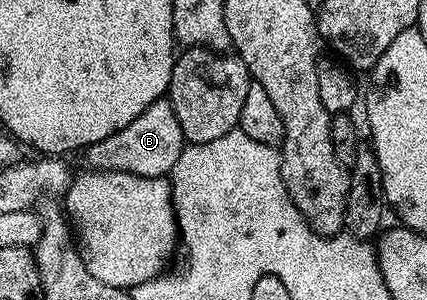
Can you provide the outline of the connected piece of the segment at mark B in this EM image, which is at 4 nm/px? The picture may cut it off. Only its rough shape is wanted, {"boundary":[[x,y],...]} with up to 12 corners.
{"boundary":[[169,100],[89,146],[91,170],[166,177],[188,142]]}

